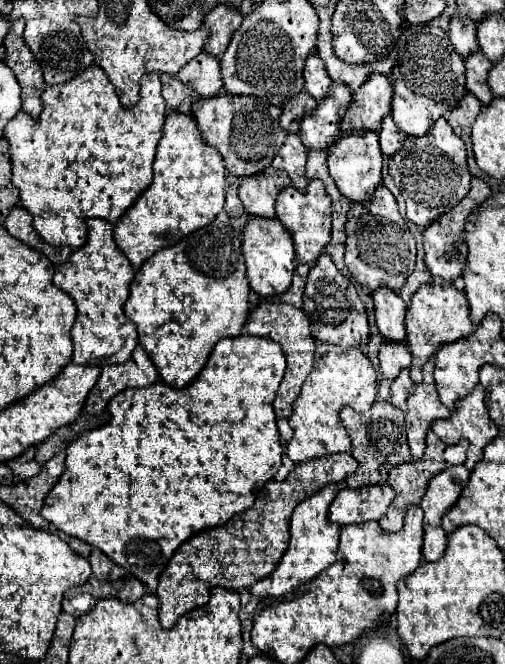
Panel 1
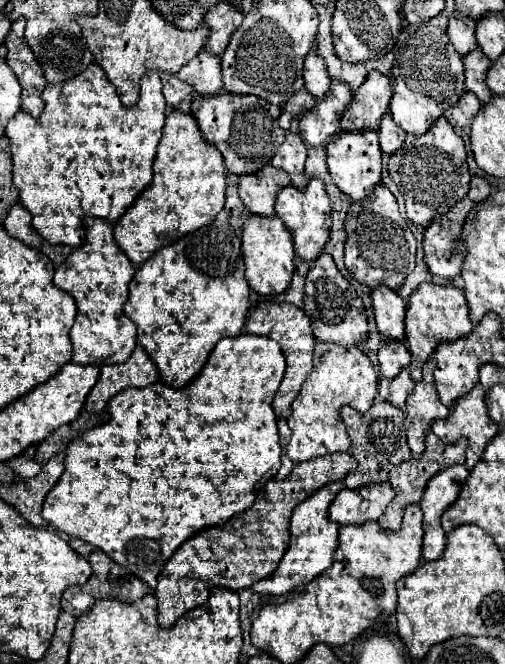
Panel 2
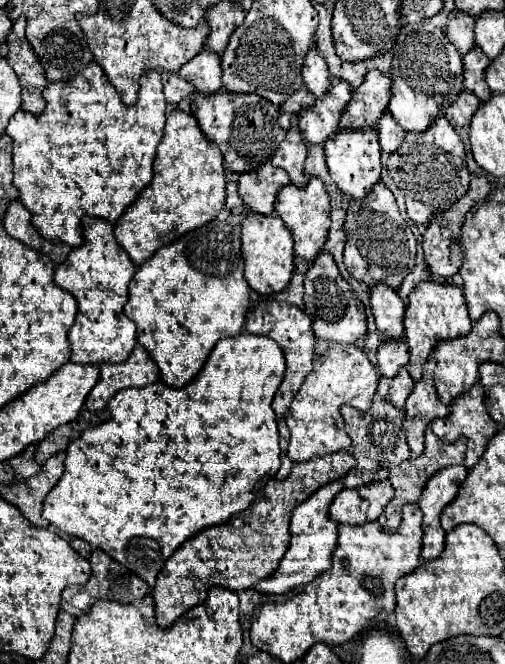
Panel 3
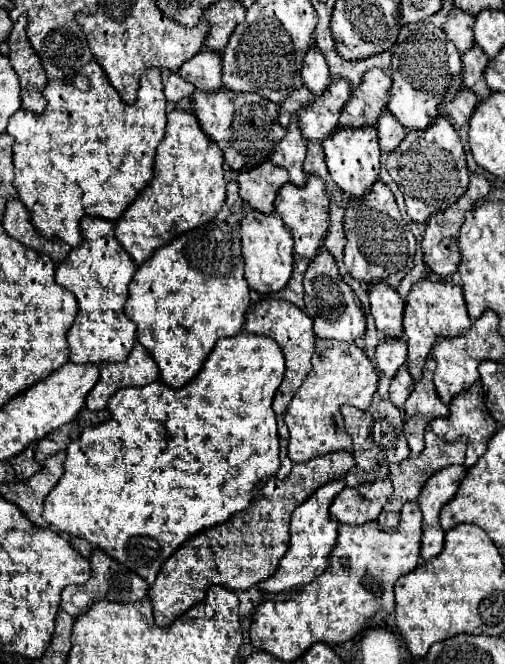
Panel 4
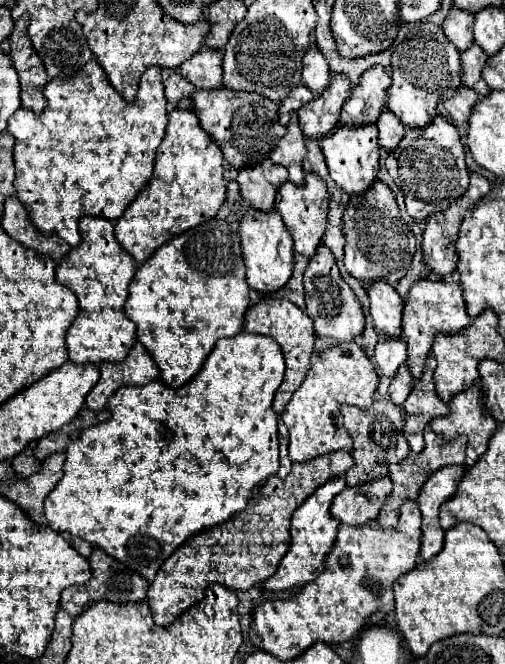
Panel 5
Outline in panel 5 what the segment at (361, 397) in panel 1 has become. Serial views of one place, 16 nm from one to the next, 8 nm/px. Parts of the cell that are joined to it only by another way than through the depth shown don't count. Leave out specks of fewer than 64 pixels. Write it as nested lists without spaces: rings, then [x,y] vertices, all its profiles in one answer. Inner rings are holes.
[[[316,338],[312,368],[306,374],[302,386],[294,392],[288,408],[282,412],[282,420],[290,432],[288,456],[292,462],[306,462],[316,456],[350,450],[352,438],[344,430],[344,422],[340,416],[340,406],[350,404],[358,408],[368,408],[372,404],[372,396],[378,386],[378,374],[364,354],[364,350],[356,342],[340,344],[328,338]]]

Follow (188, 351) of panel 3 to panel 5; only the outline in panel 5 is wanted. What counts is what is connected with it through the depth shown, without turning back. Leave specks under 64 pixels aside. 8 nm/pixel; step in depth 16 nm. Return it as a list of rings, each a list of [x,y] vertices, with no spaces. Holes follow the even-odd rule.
[[[234,214],[234,222],[212,218],[176,236],[140,264],[132,278],[124,312],[136,324],[138,342],[156,360],[160,378],[170,388],[180,388],[198,374],[218,338],[236,336],[242,330],[250,288],[240,252],[240,218],[242,214]]]

